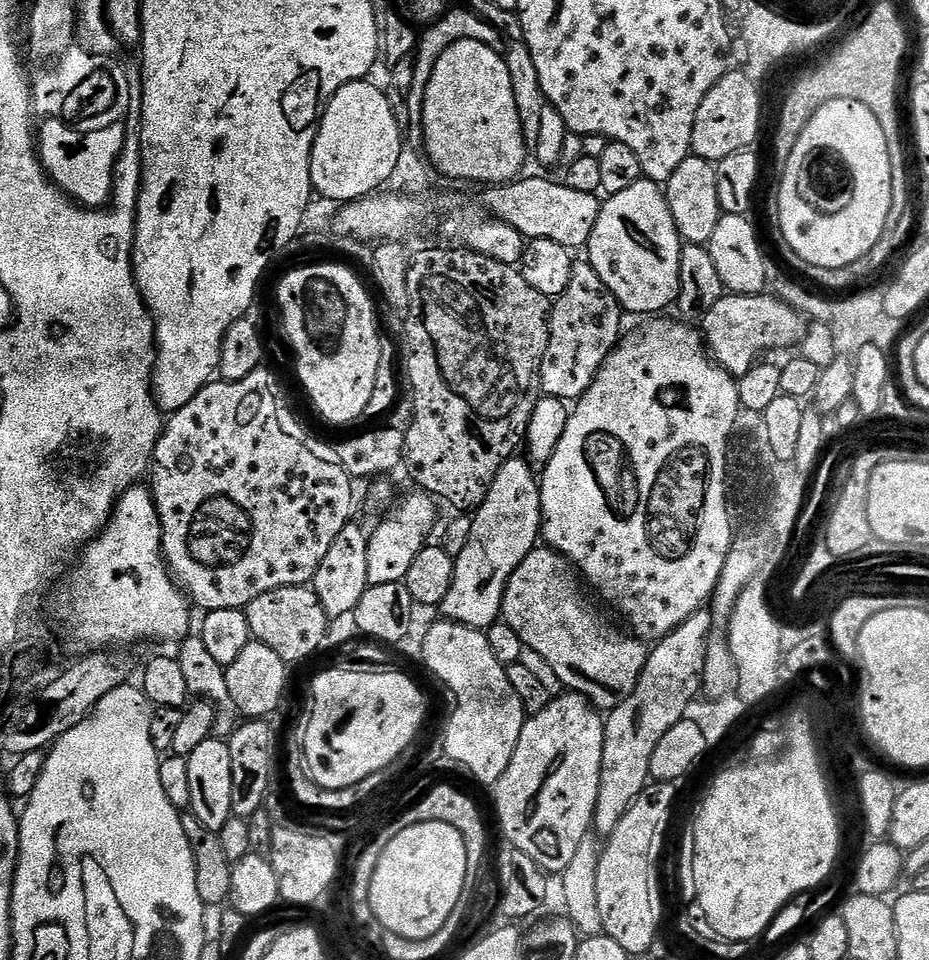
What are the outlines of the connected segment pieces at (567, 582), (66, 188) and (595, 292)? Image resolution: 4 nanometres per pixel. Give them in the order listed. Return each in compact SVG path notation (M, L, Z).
M560 562L556 568L556 576L524 576L525 574L517 574L510 578L510 582L504 591L504 601L500 607L503 623L510 626L510 630L514 630L514 634L518 634L518 638L522 638L525 648L534 650L534 654L542 654L542 658L546 658L546 662L550 662L554 674L558 674L561 685L567 691L579 692L590 701L593 708L597 710L611 710L617 708L622 702L626 702L626 698L630 698L630 694L634 694L634 686L638 686L638 678L642 674L642 670L648 661L649 645L645 641L637 638L635 635L627 634L623 636L618 629L612 628L612 624L608 620L604 620L604 616L584 597L584 592L580 589L582 585L581 577L578 575L575 567L567 562Z
M50 118L39 129L38 155L48 179L85 208L103 209L112 198L116 163L124 149L124 124L85 132L63 119Z
M587 262L577 263L572 269L571 284L564 293L555 297L548 317L548 345L542 354L540 363L540 389L544 396L561 398L565 402L574 402L581 398L592 385L597 371L606 362L606 358L621 339L620 323L626 319L626 313L621 308L618 298L610 292L606 282L598 278L598 274Z

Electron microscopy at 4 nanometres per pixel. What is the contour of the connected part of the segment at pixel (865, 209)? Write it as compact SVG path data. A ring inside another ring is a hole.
M838 98L818 109L806 130L802 130L802 138L798 138L794 154L790 154L782 172L780 197L776 200L780 232L792 247L797 261L805 260L810 266L827 268L850 266L850 262L858 262L858 258L870 254L873 246L882 239L892 201L892 159L878 118L874 118L862 102Z

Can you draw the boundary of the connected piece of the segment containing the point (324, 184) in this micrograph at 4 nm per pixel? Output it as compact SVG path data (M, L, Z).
M365 78L342 86L342 90L338 90L338 94L334 94L334 98L330 98L324 111L324 117L320 120L320 129L315 142L312 143L310 174L313 189L319 195L321 192L328 200L355 202L383 189L380 187L389 183L405 144L402 139L401 121L391 109L385 89L380 84L379 86L371 84L370 81L371 79Z

